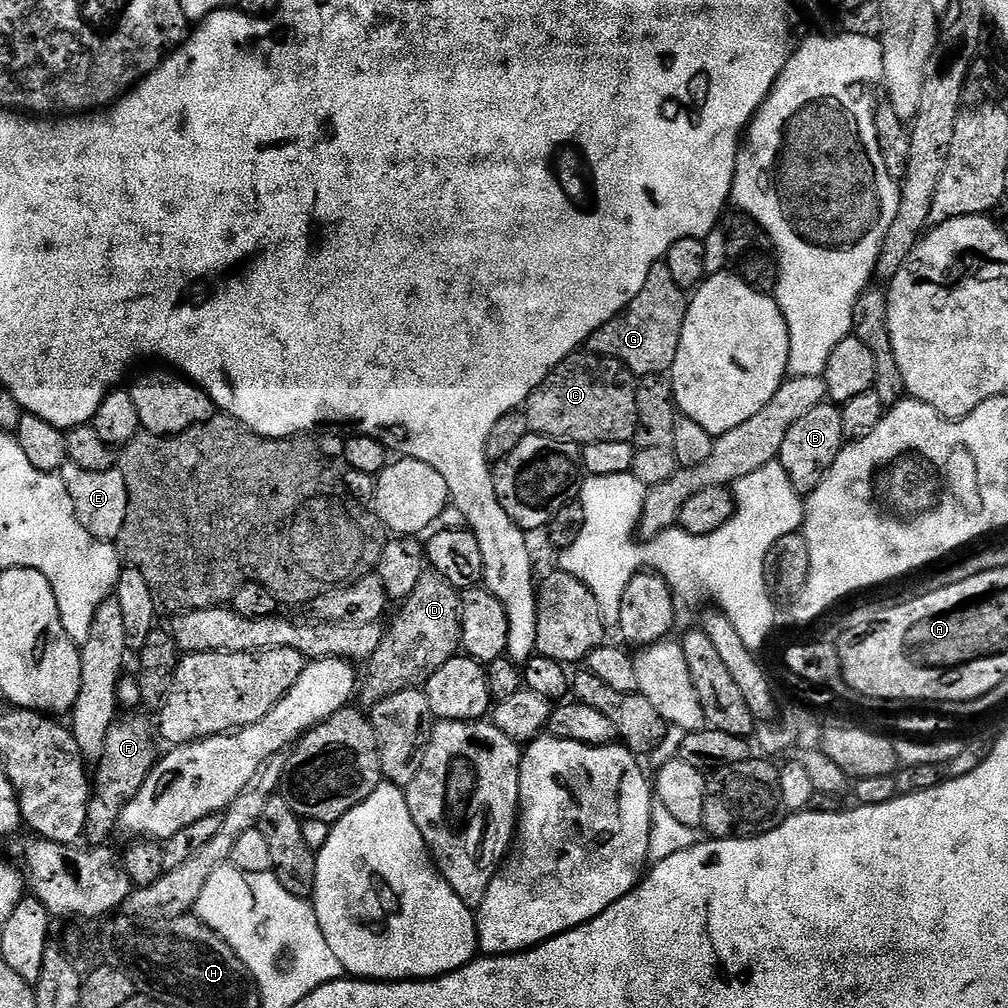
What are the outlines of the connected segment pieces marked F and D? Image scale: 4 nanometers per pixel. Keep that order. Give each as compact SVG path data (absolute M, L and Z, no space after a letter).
M130 712L119 717L106 734L102 754L96 761L92 774L84 827L83 837L91 847L101 847L111 841L110 836L118 830L122 810L137 796L158 759L158 751L154 746L156 736L153 721L151 724L142 714L146 715L142 712Z
M426 570L422 574L422 578L418 578L418 586L414 586L414 594L410 594L410 598L403 601L400 613L396 616L396 621L393 622L392 628L390 624L390 631L387 633L386 638L378 646L378 650L374 650L371 660L367 661L366 667L368 668L365 672L362 672L362 683L358 688L358 700L361 705L371 706L379 702L380 700L385 700L390 694L399 692L401 688L411 688L413 686L419 685L421 682L427 681L428 677L434 674L434 670L438 670L438 666L446 666L446 662L450 662L450 658L454 658L461 651L462 645L460 639L462 638L462 626L460 625L460 606L462 603L461 593L452 585L445 576L433 572L431 570Z

